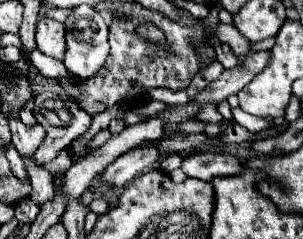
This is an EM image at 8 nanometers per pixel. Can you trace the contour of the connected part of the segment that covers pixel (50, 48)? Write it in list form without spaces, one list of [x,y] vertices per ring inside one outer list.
[[[41,18],[37,22],[37,48],[51,58],[63,60],[65,54],[65,26],[51,18]]]

